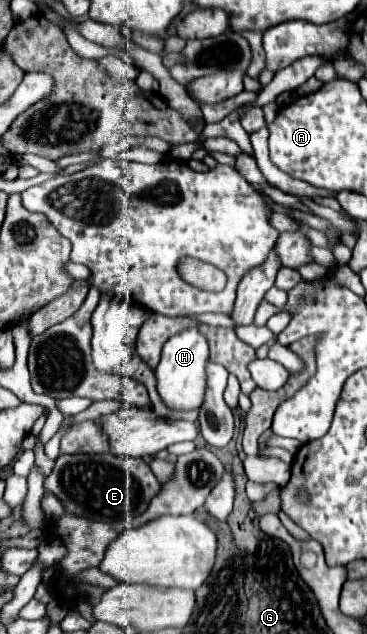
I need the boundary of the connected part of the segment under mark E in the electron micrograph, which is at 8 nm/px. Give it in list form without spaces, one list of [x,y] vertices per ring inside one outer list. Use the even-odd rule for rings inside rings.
[[[112,453],[60,455],[54,471],[44,481],[44,489],[58,497],[68,513],[110,523],[142,515],[152,497],[162,489],[162,483],[154,477],[154,473],[142,473],[142,459],[126,459]]]

